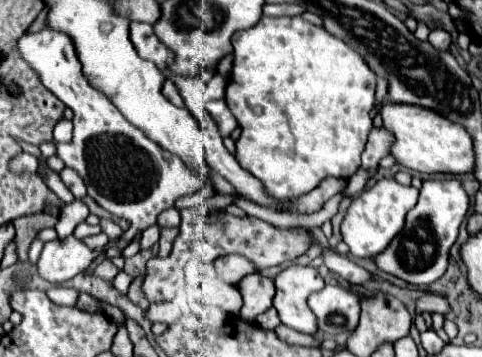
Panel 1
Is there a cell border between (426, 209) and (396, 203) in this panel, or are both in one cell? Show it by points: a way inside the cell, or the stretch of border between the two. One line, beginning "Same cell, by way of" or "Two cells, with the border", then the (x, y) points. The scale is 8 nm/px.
Two cells, with the border (373, 258), (383, 250), (386, 250), (387, 246), (393, 241), (393, 238), (404, 228), (407, 214), (417, 205), (420, 190)

